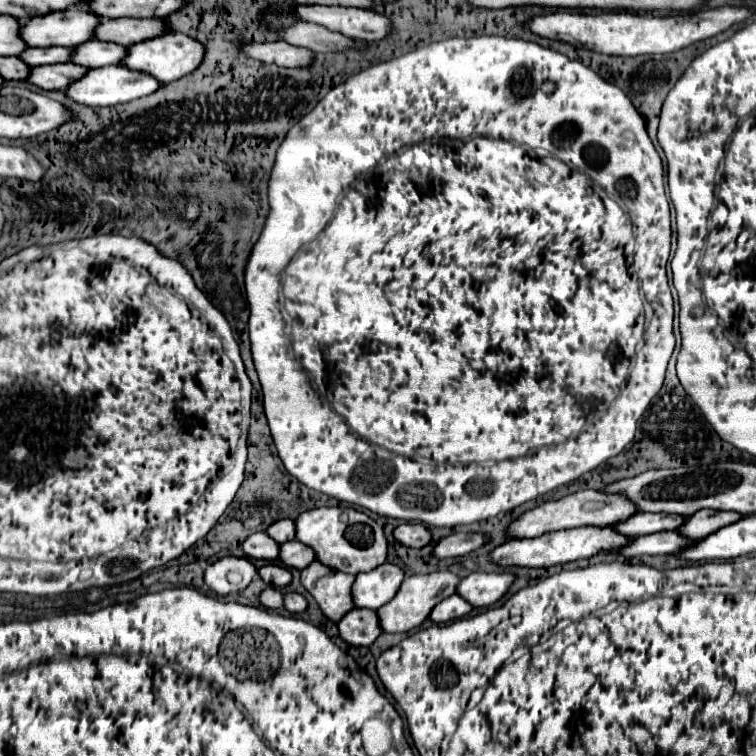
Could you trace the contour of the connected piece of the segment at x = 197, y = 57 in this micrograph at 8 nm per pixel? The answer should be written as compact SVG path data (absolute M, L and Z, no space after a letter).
M166 34L166 36L158 36L156 40L144 40L140 44L130 46L124 66L138 68L140 72L148 72L148 74L156 76L160 82L168 84L172 80L180 80L188 72L194 72L202 64L204 52L206 52L206 48L198 40L194 40L186 34Z

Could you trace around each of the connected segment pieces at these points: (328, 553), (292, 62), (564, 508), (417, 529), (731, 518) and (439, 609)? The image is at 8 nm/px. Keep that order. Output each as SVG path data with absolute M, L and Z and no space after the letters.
M314 508L296 520L296 538L314 548L318 560L346 574L370 572L386 562L388 540L382 526L358 508Z
M264 42L264 44L244 44L242 52L260 62L272 62L282 68L308 68L314 62L314 52L310 48L298 48L288 42Z
M582 490L570 494L562 500L550 500L540 504L534 510L524 512L516 522L510 524L512 538L532 538L542 536L544 532L564 530L564 528L578 528L578 526L610 526L628 520L638 512L636 504L622 492L598 492L598 490Z
M400 524L394 530L394 538L408 548L424 548L432 542L432 532L424 524Z
M700 510L694 516L690 516L678 532L684 532L692 540L702 540L716 530L730 526L742 518L740 512L718 512L718 510Z
M458 594L450 596L448 600L442 600L430 614L430 620L440 624L440 622L450 622L450 620L458 620L458 618L464 618L472 612L472 606L460 598Z

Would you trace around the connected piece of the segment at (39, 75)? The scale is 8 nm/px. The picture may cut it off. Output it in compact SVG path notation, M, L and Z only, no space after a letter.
M54 64L54 66L40 66L32 70L28 82L44 90L66 90L72 82L80 80L88 72L86 66L78 64Z

